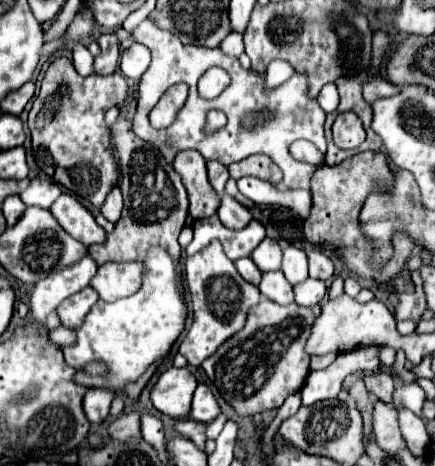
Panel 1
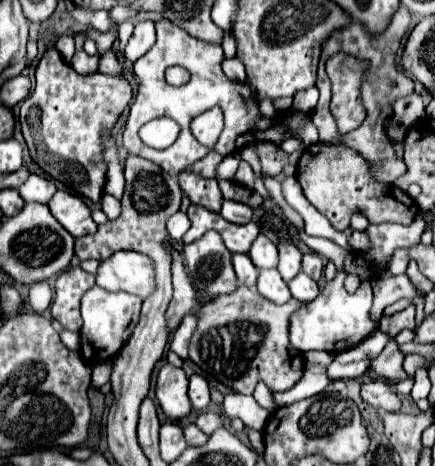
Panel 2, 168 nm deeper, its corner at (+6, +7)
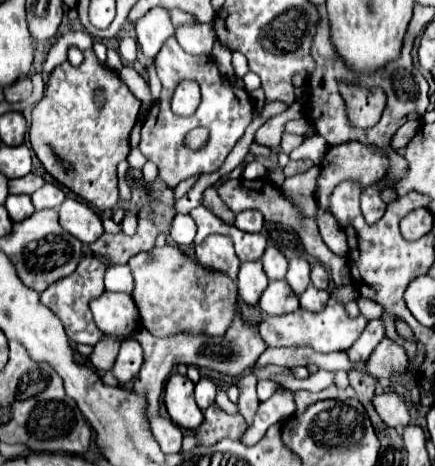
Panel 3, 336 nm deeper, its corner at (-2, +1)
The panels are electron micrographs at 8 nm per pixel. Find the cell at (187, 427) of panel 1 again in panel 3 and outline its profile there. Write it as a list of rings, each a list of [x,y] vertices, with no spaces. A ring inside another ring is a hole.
[[[204,410],[204,422],[196,430],[196,436],[202,446],[212,446],[224,438],[240,440],[246,432],[246,422],[240,414],[228,416],[224,410]]]

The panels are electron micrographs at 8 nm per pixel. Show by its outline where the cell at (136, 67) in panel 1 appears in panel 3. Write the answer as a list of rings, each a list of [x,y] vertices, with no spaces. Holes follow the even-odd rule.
[[[152,8],[144,18],[136,22],[136,36],[138,48],[146,58],[154,58],[160,46],[174,34],[174,26],[170,22],[168,10]]]

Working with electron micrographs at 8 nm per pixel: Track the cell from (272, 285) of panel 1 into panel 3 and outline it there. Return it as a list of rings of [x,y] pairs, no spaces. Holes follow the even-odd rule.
[[[272,280],[268,288],[262,292],[258,304],[270,316],[290,314],[290,312],[296,312],[296,308],[300,308],[298,296],[292,292],[286,280]]]

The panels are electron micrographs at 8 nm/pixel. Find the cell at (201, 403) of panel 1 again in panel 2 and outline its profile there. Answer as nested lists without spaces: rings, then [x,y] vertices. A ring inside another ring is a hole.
[[[194,374],[190,376],[190,386],[188,386],[188,396],[192,400],[194,410],[204,410],[210,404],[210,390],[208,390],[208,382]]]

